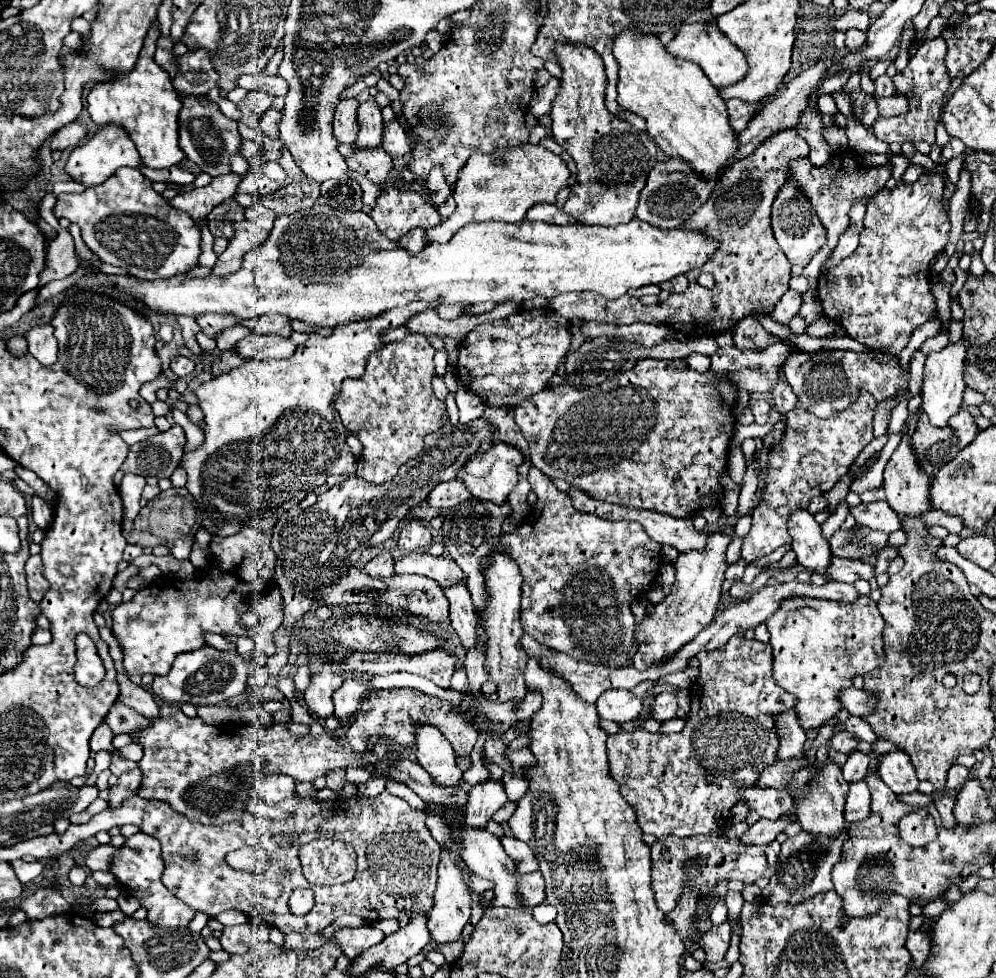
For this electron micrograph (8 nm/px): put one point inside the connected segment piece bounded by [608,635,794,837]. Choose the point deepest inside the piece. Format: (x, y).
(685, 783)

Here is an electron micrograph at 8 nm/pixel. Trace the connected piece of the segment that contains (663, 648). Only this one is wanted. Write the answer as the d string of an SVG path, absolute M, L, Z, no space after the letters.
M712 535L708 539L706 551L688 551L674 561L676 567L676 581L672 585L670 595L658 605L654 605L654 613L640 621L640 629L636 633L636 641L640 643L632 663L634 669L646 671L660 663L666 663L672 655L676 655L686 643L690 643L704 627L710 625L718 601L720 601L720 587L726 573L726 547L732 539L724 535Z

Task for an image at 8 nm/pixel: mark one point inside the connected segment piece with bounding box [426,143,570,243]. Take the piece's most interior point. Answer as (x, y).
(485, 191)

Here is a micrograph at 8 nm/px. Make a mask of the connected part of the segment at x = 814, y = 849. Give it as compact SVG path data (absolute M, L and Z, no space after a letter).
M846 829L842 831L842 835L838 839L822 839L818 835L810 835L810 833L802 831L800 835L784 841L782 851L778 855L776 871L770 877L770 883L762 889L762 899L768 901L768 905L776 907L780 901L802 903L822 891L834 889L832 867L838 863L844 839L846 839Z

